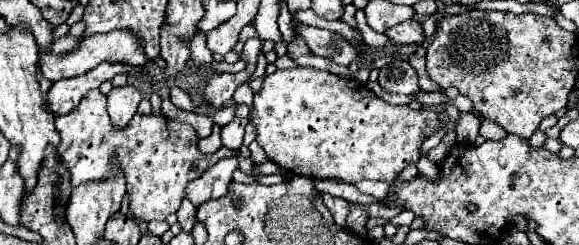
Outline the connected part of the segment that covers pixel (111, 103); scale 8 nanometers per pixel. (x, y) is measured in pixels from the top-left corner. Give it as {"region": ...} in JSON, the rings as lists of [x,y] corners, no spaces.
{"region":[[[124,86],[124,88],[112,88],[108,94],[108,114],[114,126],[124,128],[136,114],[136,108],[140,104],[142,96],[134,86]]]}

